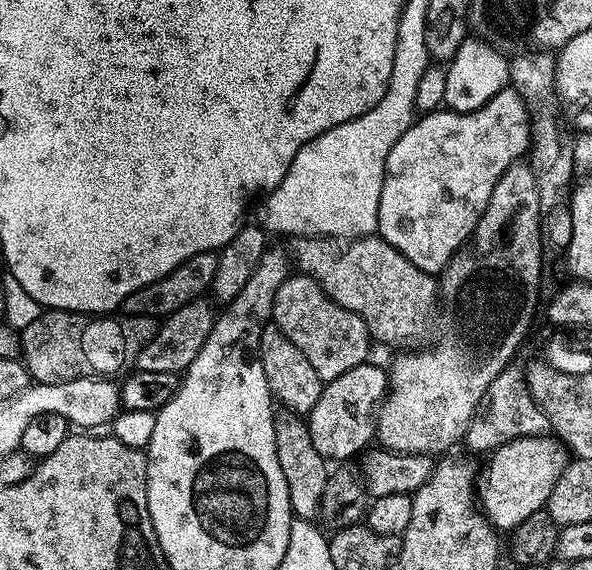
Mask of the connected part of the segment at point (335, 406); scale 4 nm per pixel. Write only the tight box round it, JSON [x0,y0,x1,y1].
[307,363,390,461]

